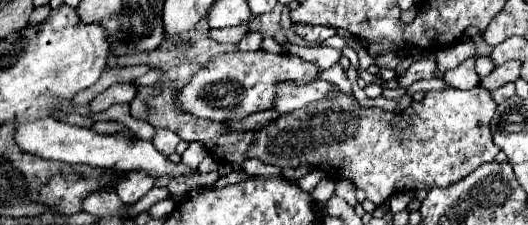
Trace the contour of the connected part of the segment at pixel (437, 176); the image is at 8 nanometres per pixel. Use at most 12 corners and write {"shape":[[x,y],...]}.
{"shape":[[138,87],[134,119],[222,161],[328,165],[382,205],[490,163],[496,103],[430,91],[402,111],[336,89],[254,131]]}

